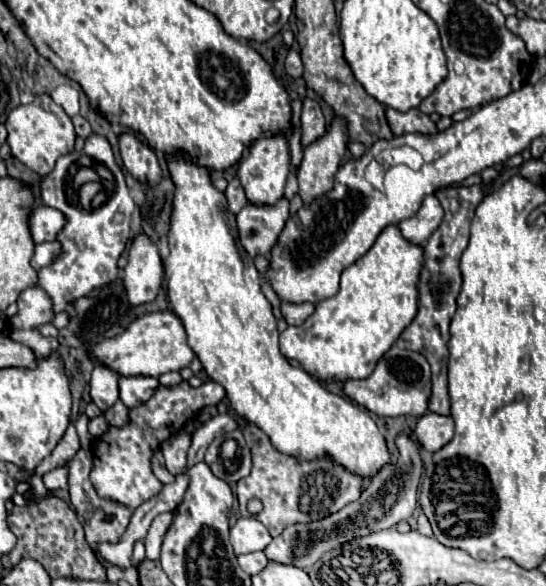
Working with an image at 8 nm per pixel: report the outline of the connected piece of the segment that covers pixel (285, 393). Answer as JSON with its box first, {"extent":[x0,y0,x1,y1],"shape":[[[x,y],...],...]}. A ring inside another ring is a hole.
{"extent":[165,155,391,479],"shape":[[[169,155],[167,161],[171,179],[177,187],[171,211],[171,229],[167,237],[171,251],[165,263],[167,295],[175,315],[181,319],[187,331],[189,347],[199,357],[203,369],[215,383],[223,385],[229,407],[235,411],[235,415],[257,425],[271,439],[279,453],[301,461],[329,457],[349,473],[361,479],[371,479],[377,471],[391,463],[391,451],[379,427],[365,409],[351,403],[349,399],[329,393],[317,379],[313,379],[301,367],[289,365],[289,361],[281,355],[277,321],[269,301],[261,293],[261,277],[253,261],[237,245],[237,237],[233,235],[237,227],[227,211],[225,195],[211,185],[209,171],[191,163],[185,155]]]}

